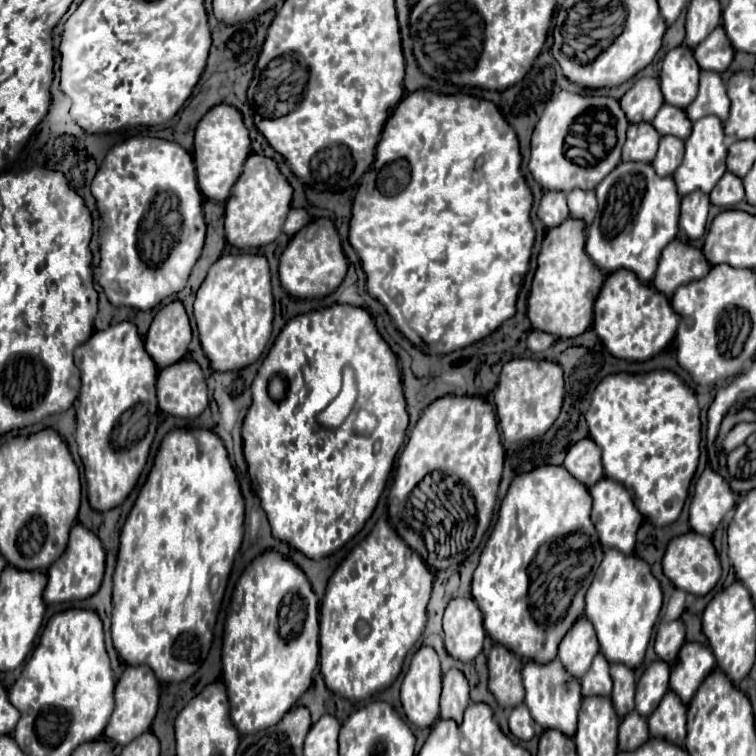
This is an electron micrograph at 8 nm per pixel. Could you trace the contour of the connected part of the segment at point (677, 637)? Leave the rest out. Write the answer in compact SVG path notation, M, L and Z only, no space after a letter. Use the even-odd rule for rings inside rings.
M681 618L671 622L659 622L653 648L661 660L673 664L677 660L677 652L683 646L683 642L685 642L685 626Z

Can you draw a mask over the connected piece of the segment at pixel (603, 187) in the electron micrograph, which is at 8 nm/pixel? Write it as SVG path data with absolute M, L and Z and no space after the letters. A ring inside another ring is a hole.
M621 162L595 186L599 210L587 228L585 250L603 272L627 268L645 284L653 280L661 250L679 232L679 194L673 176L659 176L647 162Z

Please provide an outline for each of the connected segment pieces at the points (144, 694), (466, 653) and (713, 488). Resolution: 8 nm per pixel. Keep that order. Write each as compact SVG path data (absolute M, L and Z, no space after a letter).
M145 664L127 666L123 670L121 678L117 680L117 686L115 686L115 710L113 710L113 714L111 714L109 722L107 722L105 736L111 738L113 742L125 746L131 740L135 740L135 736L147 732L151 722L153 722L153 718L155 718L155 712L157 712L159 688L161 688L161 684L155 678L151 668L147 668Z
M461 596L453 598L447 604L443 630L445 630L445 648L453 658L461 662L471 662L483 650L485 640L483 616L473 598Z
M705 468L695 484L695 494L689 506L691 530L713 536L721 518L735 506L735 494L723 476L711 468Z

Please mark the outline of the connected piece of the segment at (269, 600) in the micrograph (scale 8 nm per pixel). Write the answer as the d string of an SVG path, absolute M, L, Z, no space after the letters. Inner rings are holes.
M265 550L241 574L235 586L233 606L237 606L237 610L231 610L223 630L223 682L227 686L227 696L231 702L231 720L239 732L247 734L277 724L283 718L283 714L291 710L291 706L299 700L299 696L311 686L313 670L319 660L319 598L311 590L311 584L307 582L299 566L295 566L289 558L275 550ZM289 592L307 598L307 628L305 632L301 630L299 638L285 642L277 632L277 612L283 596Z

